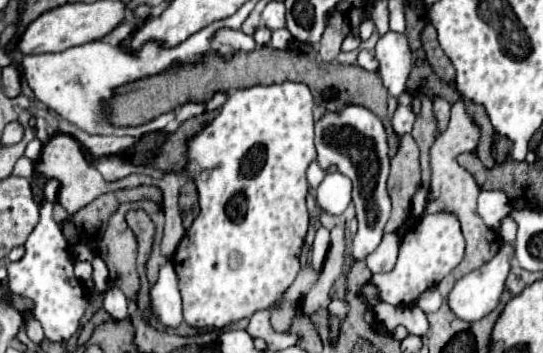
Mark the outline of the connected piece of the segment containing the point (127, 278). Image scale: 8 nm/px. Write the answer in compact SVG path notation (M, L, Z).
M140 200L140 202L132 202L132 204L122 204L122 206L112 214L112 218L110 218L110 222L108 222L108 228L106 228L106 232L104 232L102 240L100 240L98 254L100 254L100 258L106 262L106 266L108 266L108 270L110 270L110 284L116 286L116 288L120 288L120 290L124 292L124 296L126 296L128 300L132 300L132 298L136 298L136 294L138 294L140 280L138 280L138 274L136 274L136 238L132 236L132 230L128 228L128 224L126 224L126 220L124 220L124 216L126 216L128 210L144 210L144 212L152 218L152 222L154 222L154 226L156 226L156 248L152 250L150 260L148 260L148 274L156 274L156 270L158 270L164 262L168 262L170 258L160 252L162 226L164 226L164 212L162 212L160 206L156 206L156 204L150 202L150 200Z

